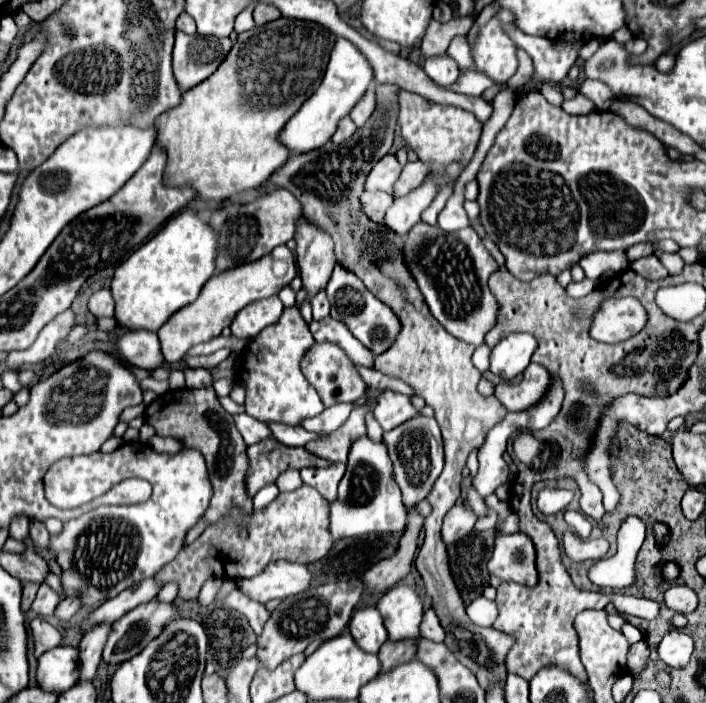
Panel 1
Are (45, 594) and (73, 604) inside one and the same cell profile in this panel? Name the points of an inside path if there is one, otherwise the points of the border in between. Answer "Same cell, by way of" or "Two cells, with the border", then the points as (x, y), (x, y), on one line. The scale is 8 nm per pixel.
Two cells, with the border (53, 618), (54, 612), (56, 611), (56, 608), (58, 607), (58, 604), (61, 601)

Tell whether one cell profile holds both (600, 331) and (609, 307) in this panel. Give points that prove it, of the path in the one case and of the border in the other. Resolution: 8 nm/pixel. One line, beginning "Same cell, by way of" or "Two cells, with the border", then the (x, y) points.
Same cell, by way of (612, 321)

